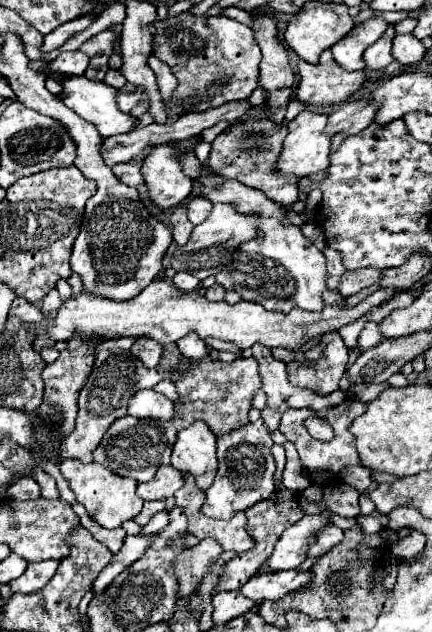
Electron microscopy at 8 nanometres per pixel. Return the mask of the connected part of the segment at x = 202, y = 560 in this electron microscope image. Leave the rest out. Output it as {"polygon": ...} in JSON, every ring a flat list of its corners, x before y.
{"polygon":[[212,538,200,540,196,546,182,550,172,560,172,570,178,580,178,596,184,598,200,586,200,580,208,568,208,564,222,554,222,548]]}

